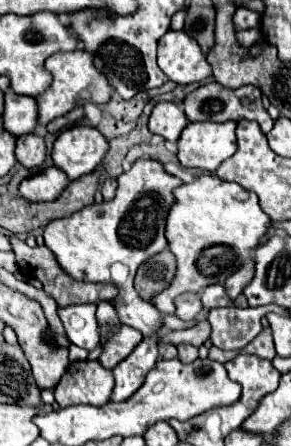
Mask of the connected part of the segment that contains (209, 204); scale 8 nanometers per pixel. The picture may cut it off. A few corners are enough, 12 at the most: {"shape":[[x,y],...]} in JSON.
{"shape":[[212,173],[176,189],[166,239],[174,299],[224,283],[272,219],[258,197]]}

